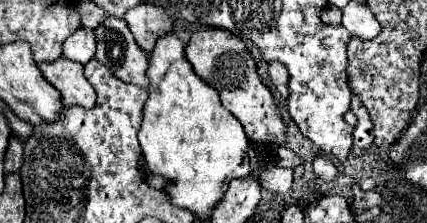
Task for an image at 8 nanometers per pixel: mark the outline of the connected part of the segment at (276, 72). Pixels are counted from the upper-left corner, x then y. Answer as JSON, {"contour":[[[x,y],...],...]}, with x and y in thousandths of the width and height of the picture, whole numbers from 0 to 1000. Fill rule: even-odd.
{"contour":[[[635,274],[630,283],[630,345],[639,363],[639,381],[649,390],[649,408],[672,435],[677,426],[677,399],[672,399],[672,363],[677,363],[677,327],[667,318],[667,291],[653,283],[653,274]]]}

